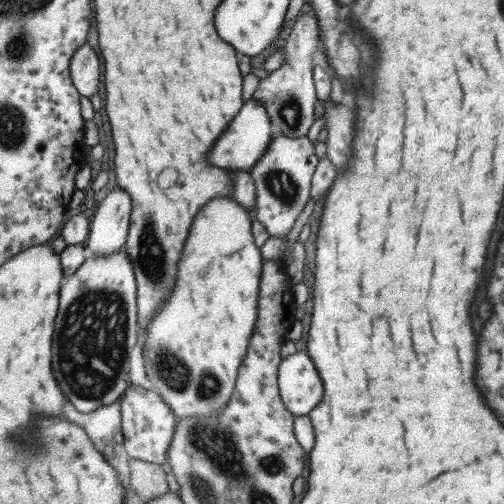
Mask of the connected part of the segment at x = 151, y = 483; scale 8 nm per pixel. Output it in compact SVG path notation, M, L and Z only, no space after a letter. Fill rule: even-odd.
M129 458L127 461L131 476L129 476L133 492L141 502L149 502L159 498L163 492L168 492L167 478L163 468L153 462Z

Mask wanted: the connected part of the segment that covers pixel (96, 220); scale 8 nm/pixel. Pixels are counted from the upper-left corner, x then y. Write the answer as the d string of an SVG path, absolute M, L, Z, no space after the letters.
M117 184L111 191L102 192L99 196L99 204L88 227L86 237L88 255L105 255L117 251L122 244L125 244L130 220L131 202L129 193L125 189L121 189Z

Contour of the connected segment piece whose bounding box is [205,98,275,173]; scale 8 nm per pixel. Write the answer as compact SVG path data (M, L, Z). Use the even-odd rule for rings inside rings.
M251 98L241 105L237 114L221 132L219 142L213 142L213 152L209 154L209 158L205 158L205 161L219 168L236 169L249 173L253 164L265 154L265 150L267 150L274 135L271 133L271 121L267 117L265 107L259 101Z

